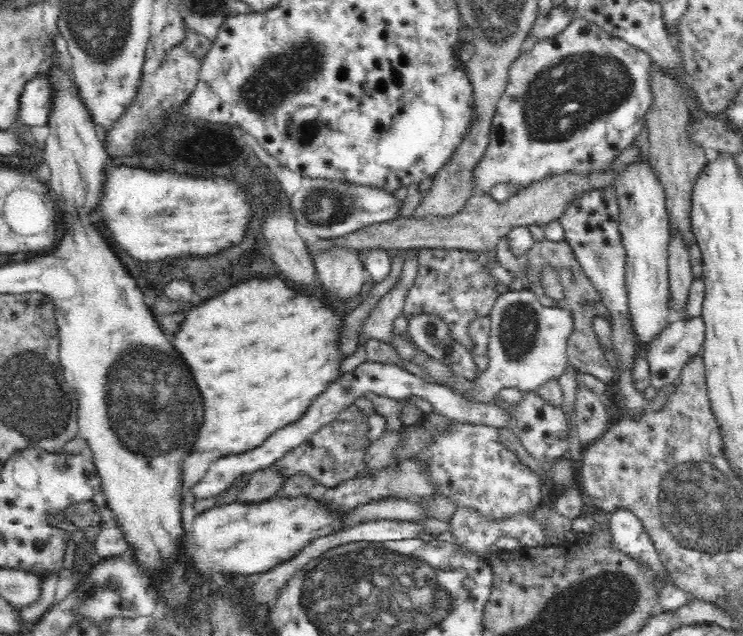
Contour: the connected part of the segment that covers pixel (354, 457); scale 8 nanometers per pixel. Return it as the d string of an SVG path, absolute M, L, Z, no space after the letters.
M355 404L347 406L346 410L338 416L338 420L324 426L310 440L294 448L292 452L288 452L275 465L289 478L299 475L308 477L316 485L322 484L330 489L336 488L345 480L370 474L368 456L372 446L370 432L372 432L372 426L370 426L369 416L364 415Z

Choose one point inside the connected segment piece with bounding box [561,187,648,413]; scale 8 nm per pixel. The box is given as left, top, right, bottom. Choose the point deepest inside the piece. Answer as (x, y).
(591, 223)

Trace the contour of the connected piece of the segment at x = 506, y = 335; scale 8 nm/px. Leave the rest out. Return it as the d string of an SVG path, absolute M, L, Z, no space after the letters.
M521 287L519 291L506 289L489 316L491 335L486 348L489 354L489 365L464 392L461 392L463 402L488 404L497 400L497 392L502 387L516 387L520 391L536 390L547 378L559 377L562 374L568 362L565 353L566 342L574 331L576 323L574 310L568 307L543 305L536 294Z

